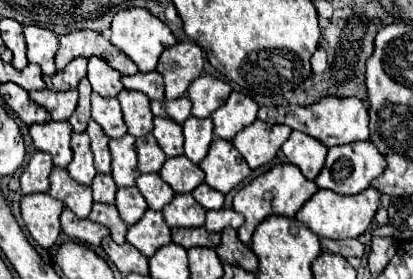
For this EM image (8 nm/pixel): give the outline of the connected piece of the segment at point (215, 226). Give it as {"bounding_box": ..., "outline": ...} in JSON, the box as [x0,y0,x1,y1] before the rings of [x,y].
{"bounding_box":[204,208,244,232],"outline":[[[220,208],[220,210],[208,210],[206,212],[206,224],[204,226],[210,232],[222,232],[226,226],[232,226],[234,230],[238,230],[242,222],[244,222],[244,216],[242,214],[238,214],[234,210]]]}

